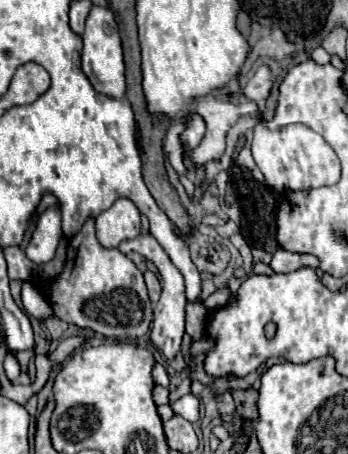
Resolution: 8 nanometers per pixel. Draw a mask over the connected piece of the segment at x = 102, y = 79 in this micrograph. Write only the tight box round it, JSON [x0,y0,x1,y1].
[82,7,126,99]

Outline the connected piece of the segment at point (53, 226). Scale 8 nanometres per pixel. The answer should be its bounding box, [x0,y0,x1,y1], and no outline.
[26,205,62,263]

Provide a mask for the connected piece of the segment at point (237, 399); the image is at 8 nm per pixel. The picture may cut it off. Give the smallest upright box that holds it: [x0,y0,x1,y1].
[232,389,258,419]

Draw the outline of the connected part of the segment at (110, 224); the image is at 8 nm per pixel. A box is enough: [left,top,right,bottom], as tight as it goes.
[96,199,140,247]

